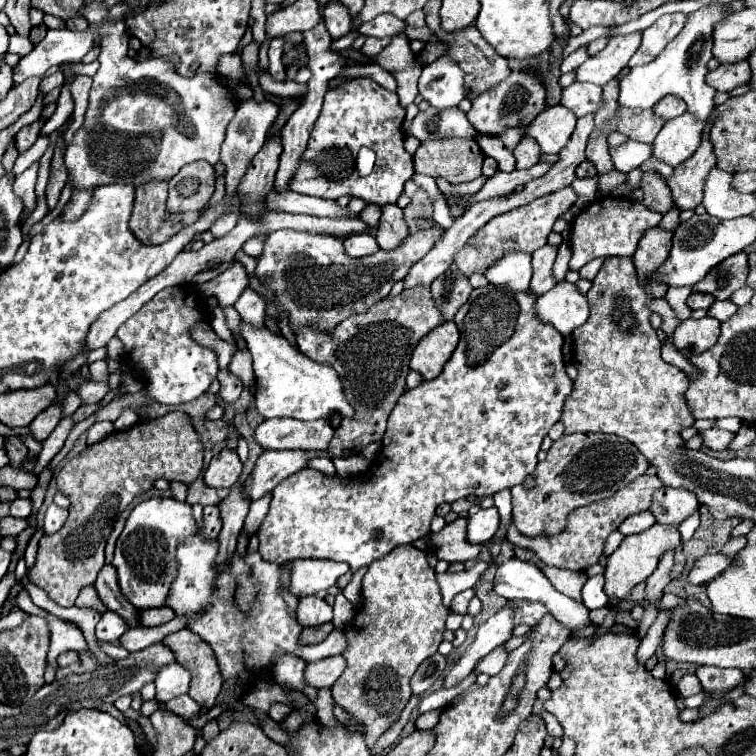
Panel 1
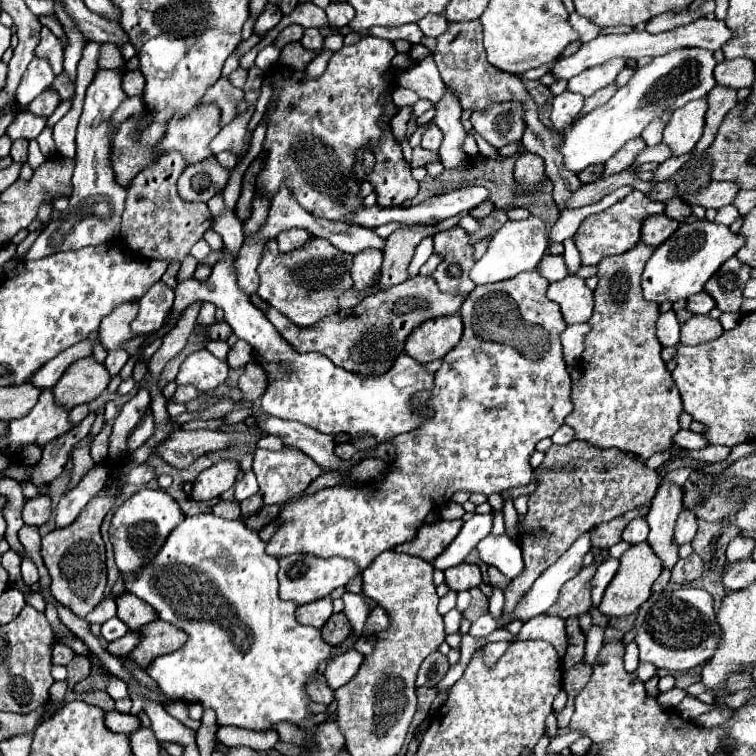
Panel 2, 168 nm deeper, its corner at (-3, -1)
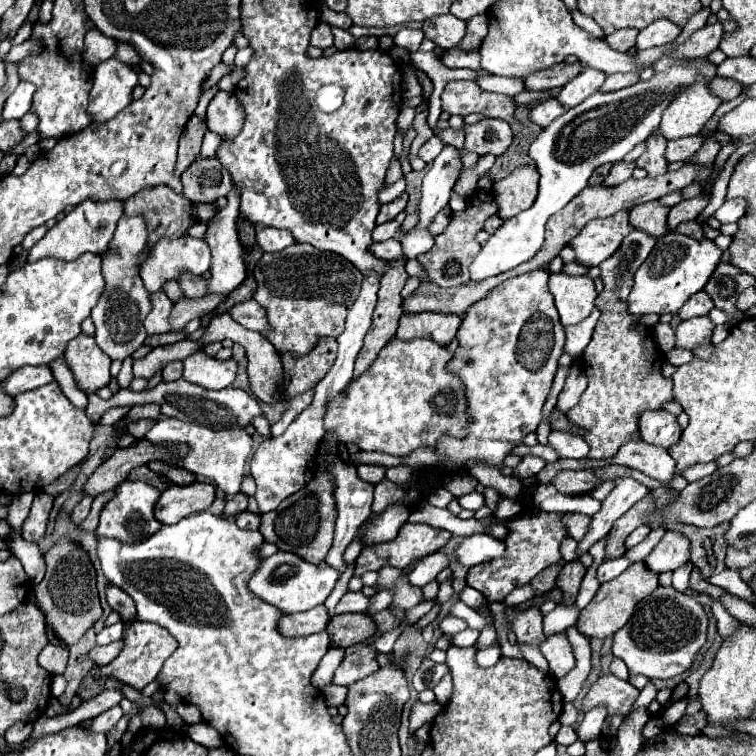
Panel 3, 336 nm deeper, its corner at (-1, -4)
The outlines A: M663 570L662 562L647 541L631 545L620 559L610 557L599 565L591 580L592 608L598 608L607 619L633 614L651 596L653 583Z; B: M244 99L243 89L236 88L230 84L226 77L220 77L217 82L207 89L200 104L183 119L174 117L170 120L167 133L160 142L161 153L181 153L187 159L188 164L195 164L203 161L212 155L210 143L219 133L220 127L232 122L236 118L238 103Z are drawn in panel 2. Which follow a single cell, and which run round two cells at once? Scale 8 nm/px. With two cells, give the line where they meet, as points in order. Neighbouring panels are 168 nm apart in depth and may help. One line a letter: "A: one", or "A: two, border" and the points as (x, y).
A: two, border (619, 559), (618, 567), (604, 589), (598, 607)
B: two, border (200, 104), (214, 104), (218, 108), (220, 126)

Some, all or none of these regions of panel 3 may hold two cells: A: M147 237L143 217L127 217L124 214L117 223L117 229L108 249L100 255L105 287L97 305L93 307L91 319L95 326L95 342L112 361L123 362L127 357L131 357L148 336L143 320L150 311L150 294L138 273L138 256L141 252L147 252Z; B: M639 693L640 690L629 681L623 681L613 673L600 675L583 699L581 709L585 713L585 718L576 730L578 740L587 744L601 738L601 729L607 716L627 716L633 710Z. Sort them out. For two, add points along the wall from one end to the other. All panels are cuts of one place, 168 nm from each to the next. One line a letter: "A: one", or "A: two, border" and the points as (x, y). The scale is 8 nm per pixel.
A: one
B: two, border (585, 713), (600, 704), (605, 709), (607, 715)

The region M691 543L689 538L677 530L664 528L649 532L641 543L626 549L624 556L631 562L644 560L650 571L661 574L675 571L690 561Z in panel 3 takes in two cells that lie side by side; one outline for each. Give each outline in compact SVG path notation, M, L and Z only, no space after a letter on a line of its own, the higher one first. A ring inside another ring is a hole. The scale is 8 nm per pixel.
M658 528L649 532L647 538L643 539L641 543L638 543L638 545L631 547L631 549L625 550L625 558L631 562L645 560L646 555L648 555L648 553L654 549L655 545L661 541L661 538L663 538L665 531L666 530L664 528Z
M668 529L644 561L650 571L661 574L675 571L680 565L689 562L690 553L689 538L677 530Z

